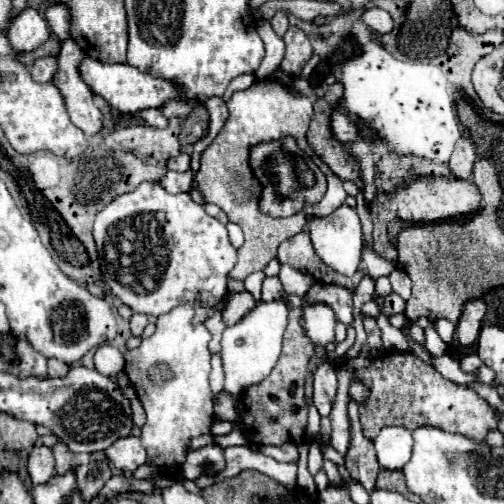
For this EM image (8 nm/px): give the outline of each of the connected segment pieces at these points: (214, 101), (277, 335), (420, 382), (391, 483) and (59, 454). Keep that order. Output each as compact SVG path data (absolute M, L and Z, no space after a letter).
M210 97L204 101L204 105L210 113L210 141L200 141L200 143L212 143L228 119L228 109L222 97Z
M260 301L252 313L248 313L244 319L240 319L236 325L228 327L222 335L222 365L224 365L224 391L228 391L232 397L240 399L240 395L252 387L262 383L270 371L274 369L280 349L282 349L282 335L288 325L288 307L284 307L284 301Z
M388 351L376 357L370 367L354 371L354 375L360 375L360 379L364 379L368 387L372 387L368 403L364 403L364 407L360 409L362 433L370 441L374 441L382 427L390 425L406 427L410 431L422 425L430 425L446 433L460 433L476 441L484 441L486 433L490 429L496 429L498 425L492 407L482 397L478 397L474 389L446 381L430 363L424 363L408 351Z
M380 469L378 473L378 481L376 481L376 489L388 489L388 491L400 491L402 495L412 499L412 493L406 489L404 483L404 475L400 471L388 471L388 469Z
M56 443L56 445L52 447L52 453L54 453L54 459L56 459L56 471L58 471L60 475L64 475L66 471L72 469L72 465L70 465L72 453L68 451L68 447L66 447L64 443Z

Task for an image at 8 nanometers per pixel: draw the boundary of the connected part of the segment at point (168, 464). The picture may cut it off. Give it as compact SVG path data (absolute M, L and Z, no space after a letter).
M180 303L170 313L160 315L152 337L142 339L140 347L126 353L124 373L134 385L146 409L146 425L142 427L142 443L148 451L148 463L166 473L176 473L186 459L188 441L208 433L214 417L214 395L208 385L210 373L210 331L204 323L192 323L194 309Z

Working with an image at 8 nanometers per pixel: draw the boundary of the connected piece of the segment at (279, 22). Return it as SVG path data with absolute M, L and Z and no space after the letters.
M276 11L276 15L270 19L270 23L272 23L272 27L274 27L274 31L282 37L286 31L288 31L288 15L286 15L286 11Z

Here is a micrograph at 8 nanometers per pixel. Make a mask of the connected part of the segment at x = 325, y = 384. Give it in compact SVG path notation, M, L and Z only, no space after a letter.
M320 365L314 375L314 405L320 415L328 415L336 397L336 373L332 365Z

